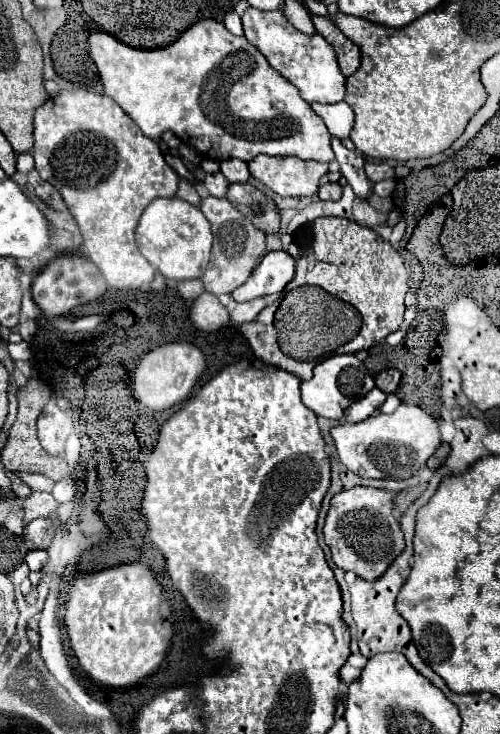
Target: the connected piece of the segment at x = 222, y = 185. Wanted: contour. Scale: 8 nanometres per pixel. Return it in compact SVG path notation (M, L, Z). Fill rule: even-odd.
M221 172L207 174L203 182L205 182L205 186L207 186L207 190L209 190L209 194L211 194L211 196L223 198L223 196L227 194L227 186L229 186L229 182L227 182L227 178L225 178Z

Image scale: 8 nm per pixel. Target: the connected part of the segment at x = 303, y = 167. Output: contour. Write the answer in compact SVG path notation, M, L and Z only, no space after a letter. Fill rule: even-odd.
M261 154L249 162L249 172L283 198L313 196L319 190L321 176L329 172L329 164Z

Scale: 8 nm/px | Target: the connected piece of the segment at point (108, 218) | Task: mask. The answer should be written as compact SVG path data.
M61 90L57 96L49 98L43 106L39 106L35 110L33 126L35 126L35 148L33 148L35 168L39 170L39 174L41 174L43 180L51 182L61 192L61 196L63 196L69 212L75 216L75 220L79 224L79 230L81 230L81 236L83 236L83 242L85 242L85 254L89 256L89 260L99 266L99 270L103 272L103 276L105 276L105 280L107 280L107 284L111 288L119 288L119 290L139 290L139 288L151 284L153 282L153 276L155 276L155 268L139 252L139 248L135 244L135 228L137 228L137 222L139 222L143 210L147 208L147 204L153 198L173 198L177 194L177 184L179 184L179 174L165 162L159 144L153 138L145 136L139 130L139 126L119 108L119 104L115 104L115 100L111 100L107 94L97 94L97 92L91 92L91 90Z

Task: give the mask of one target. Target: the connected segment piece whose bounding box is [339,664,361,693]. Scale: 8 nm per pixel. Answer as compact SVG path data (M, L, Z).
M345 664L345 666L340 669L339 674L342 682L342 685L340 686L341 691L346 693L347 688L349 687L349 680L355 680L355 678L361 674L361 670L359 670L359 668L353 668L351 664Z

